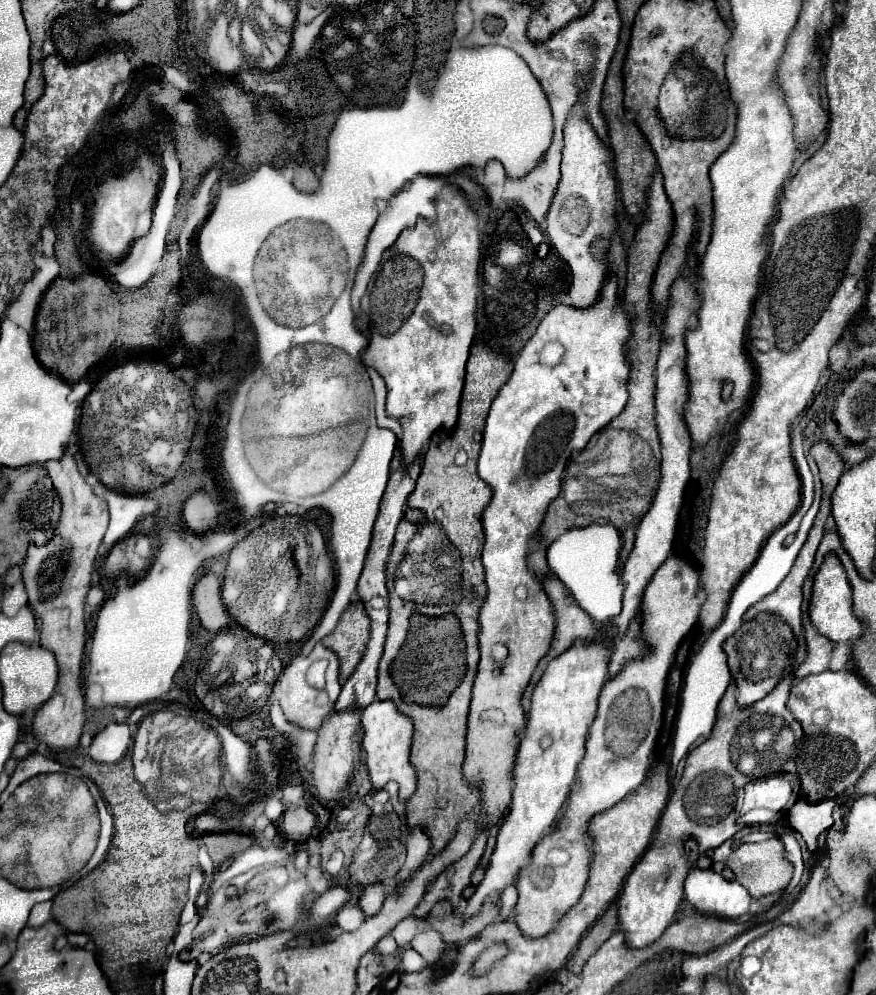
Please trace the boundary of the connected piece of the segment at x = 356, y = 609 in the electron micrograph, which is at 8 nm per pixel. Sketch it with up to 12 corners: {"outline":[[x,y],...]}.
{"outline":[[362,602],[322,638],[340,660],[344,684],[364,656],[370,618]]}

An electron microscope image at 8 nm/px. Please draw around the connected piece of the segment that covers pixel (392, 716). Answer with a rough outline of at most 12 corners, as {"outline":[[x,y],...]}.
{"outline":[[390,700],[362,710],[362,750],[372,786],[416,790],[412,720]]}

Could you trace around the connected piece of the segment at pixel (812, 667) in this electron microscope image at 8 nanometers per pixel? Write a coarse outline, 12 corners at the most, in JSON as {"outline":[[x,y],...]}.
{"outline":[[810,576],[806,580],[804,630],[808,658],[796,678],[828,670],[832,642],[814,642],[814,626],[808,618]]}

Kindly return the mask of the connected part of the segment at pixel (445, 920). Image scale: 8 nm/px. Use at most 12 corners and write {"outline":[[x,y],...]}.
{"outline":[[438,902],[424,926],[448,946],[464,946],[498,920],[498,906],[462,920],[448,902]]}

